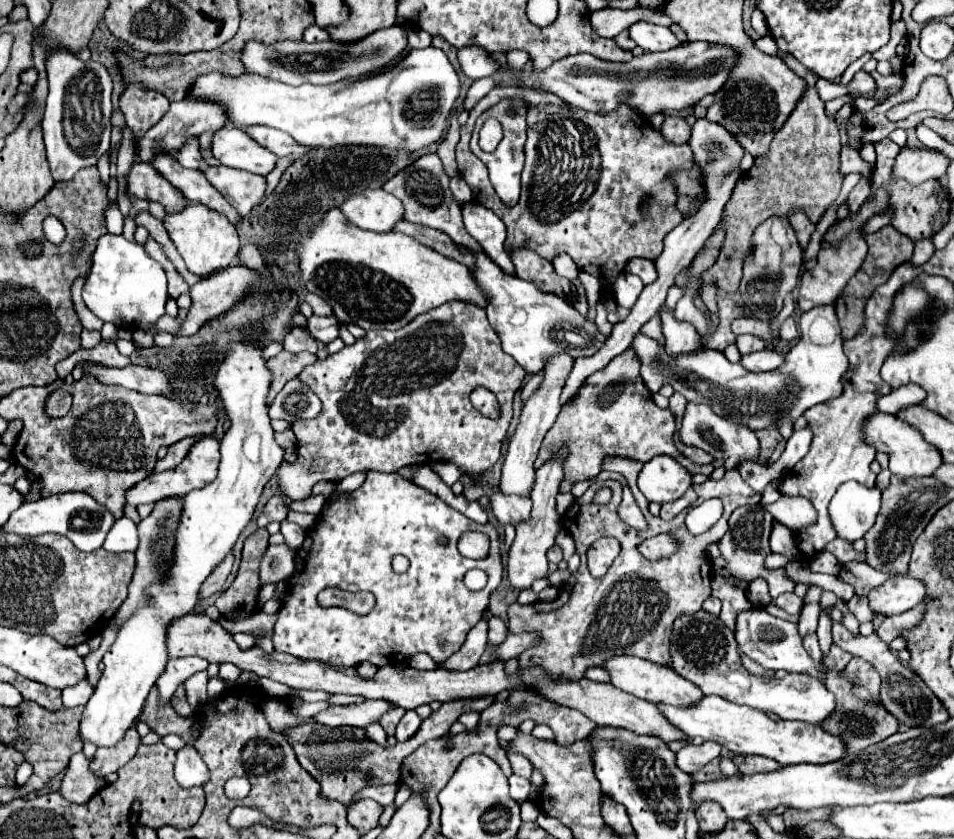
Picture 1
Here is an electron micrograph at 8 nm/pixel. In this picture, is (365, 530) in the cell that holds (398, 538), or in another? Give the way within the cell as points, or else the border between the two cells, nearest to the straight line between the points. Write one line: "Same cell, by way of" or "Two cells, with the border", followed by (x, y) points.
Same cell, by way of (381, 538)

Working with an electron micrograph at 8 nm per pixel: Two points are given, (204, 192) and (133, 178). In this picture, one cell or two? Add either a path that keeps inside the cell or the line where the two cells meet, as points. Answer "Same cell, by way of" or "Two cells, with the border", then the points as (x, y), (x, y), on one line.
Two cells, with the border (151, 162), (168, 181), (172, 182), (172, 185), (176, 186), (176, 189), (179, 189), (184, 194), (184, 197), (188, 198), (189, 202)

